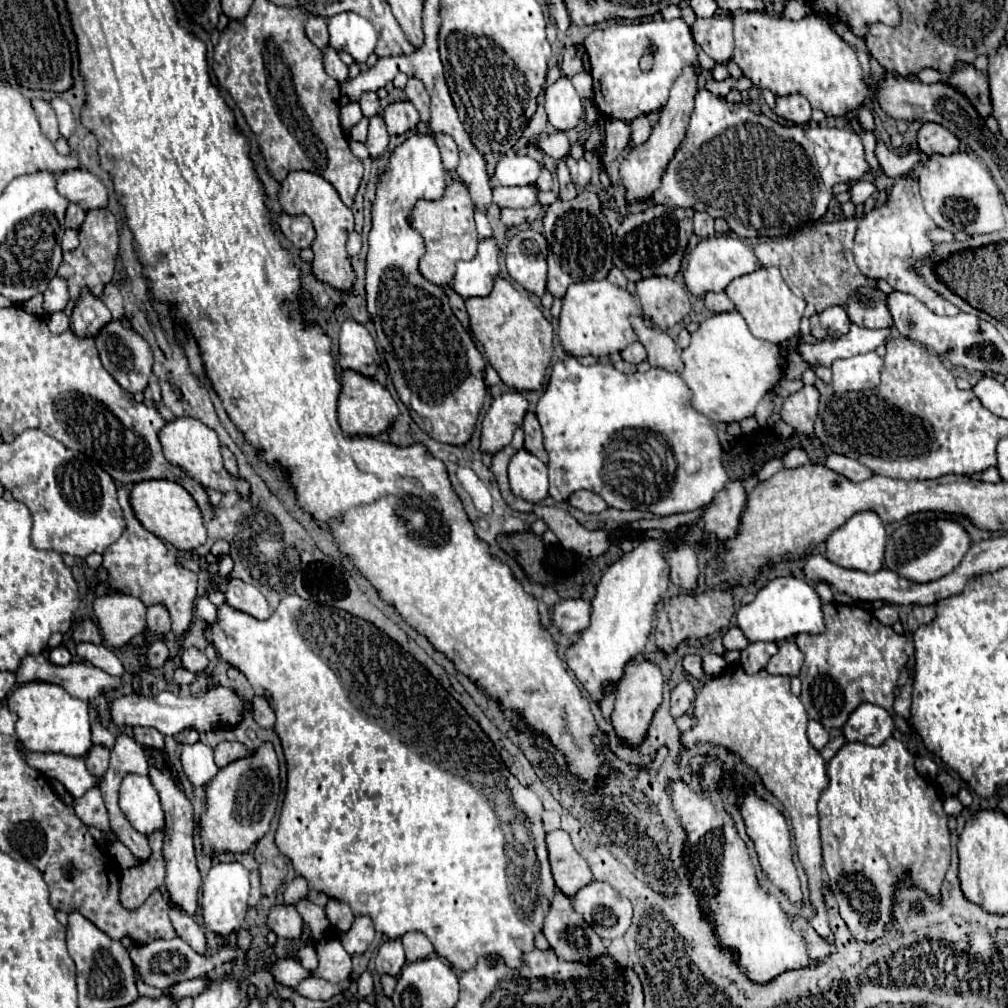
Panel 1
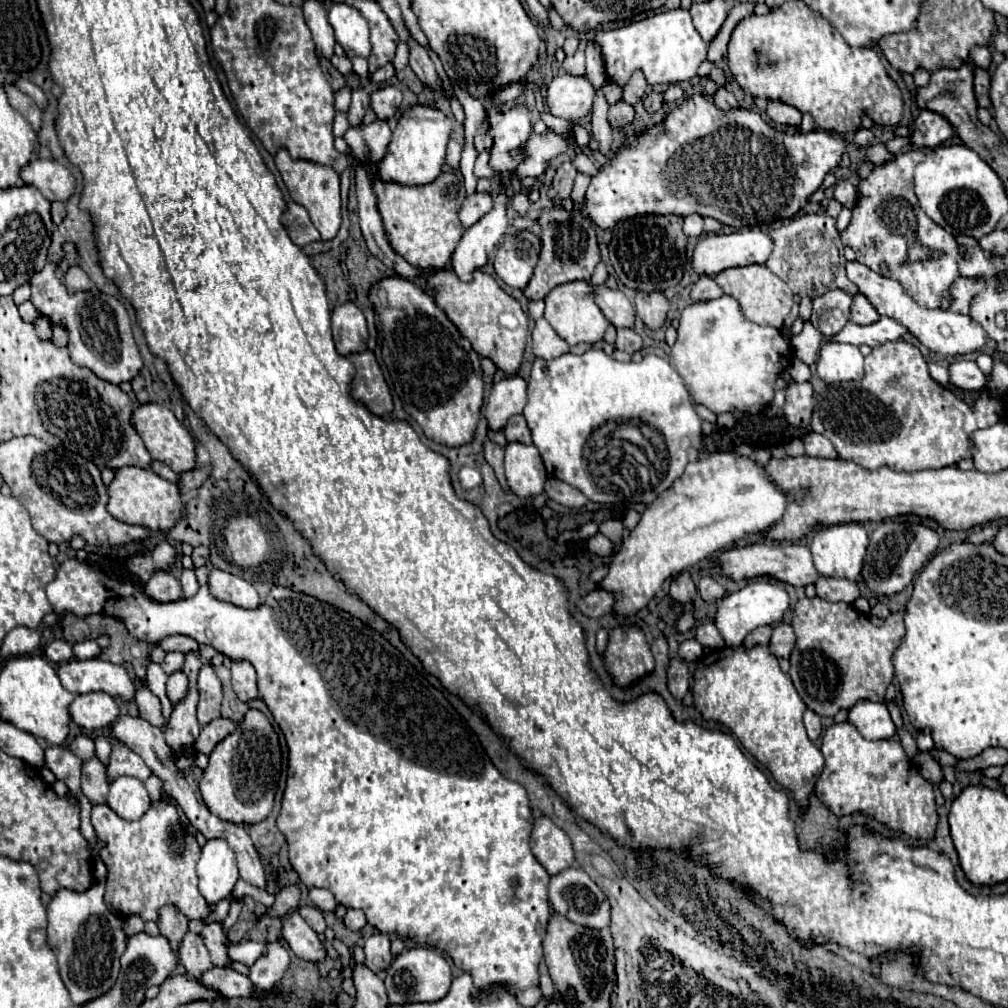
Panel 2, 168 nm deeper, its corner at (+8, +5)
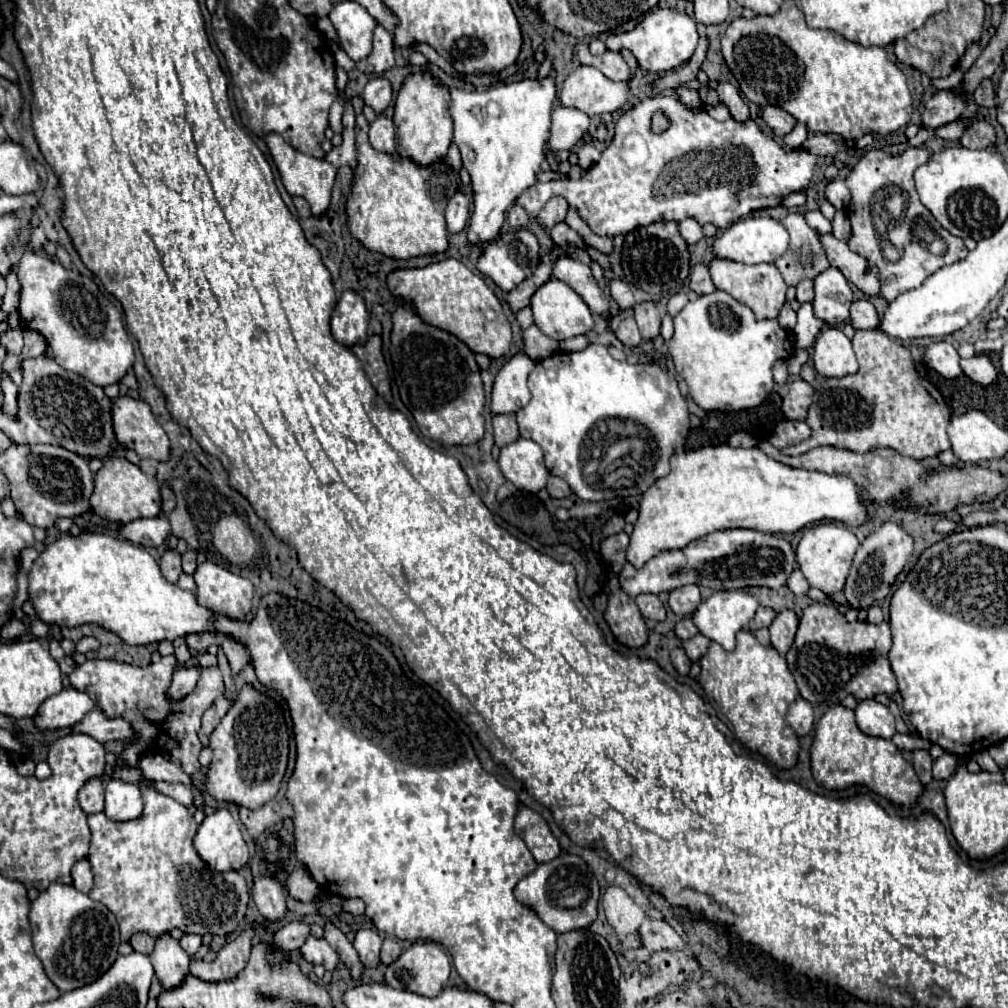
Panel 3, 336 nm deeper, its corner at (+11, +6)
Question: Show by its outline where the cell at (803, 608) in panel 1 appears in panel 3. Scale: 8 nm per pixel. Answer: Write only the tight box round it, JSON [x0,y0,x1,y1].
[693,590,759,652]

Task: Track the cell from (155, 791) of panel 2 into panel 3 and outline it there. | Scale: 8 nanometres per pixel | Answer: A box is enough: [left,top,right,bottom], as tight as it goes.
[199,696,231,746]

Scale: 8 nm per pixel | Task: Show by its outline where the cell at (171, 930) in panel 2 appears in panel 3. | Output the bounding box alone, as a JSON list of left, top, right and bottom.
[151,932,189,988]

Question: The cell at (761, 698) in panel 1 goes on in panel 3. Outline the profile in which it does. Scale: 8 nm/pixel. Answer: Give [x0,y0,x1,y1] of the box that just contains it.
[697,630,801,768]

